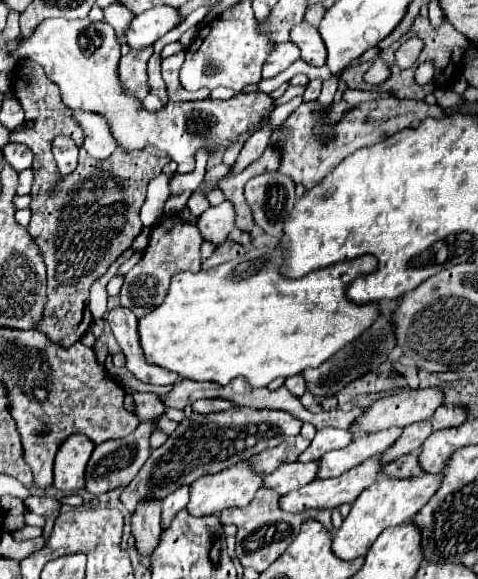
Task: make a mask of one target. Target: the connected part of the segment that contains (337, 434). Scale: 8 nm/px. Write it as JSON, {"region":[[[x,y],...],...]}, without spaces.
{"region":[[[327,427],[327,429],[321,429],[317,431],[315,439],[311,441],[311,445],[305,449],[303,455],[297,457],[297,461],[317,461],[321,455],[325,455],[327,451],[333,451],[333,449],[343,449],[351,443],[351,433],[347,429],[333,429],[333,427]]]}

